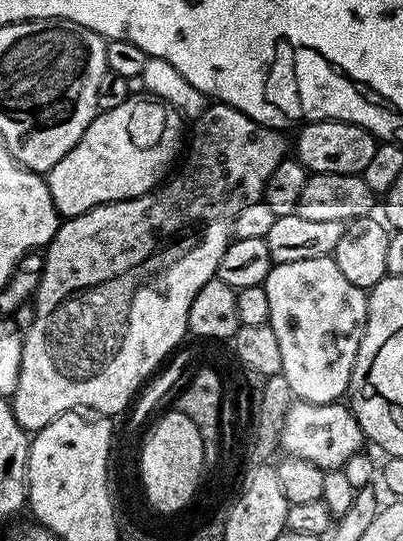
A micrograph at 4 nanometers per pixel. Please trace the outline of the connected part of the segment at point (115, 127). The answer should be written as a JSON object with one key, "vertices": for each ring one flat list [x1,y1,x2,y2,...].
{"vertices":[[132,97,116,109,99,111,73,151,48,173,46,183,59,216,82,215,93,207,155,190,183,150,182,126,182,116,153,97]]}

